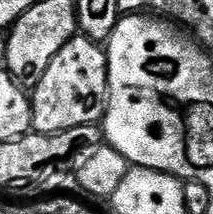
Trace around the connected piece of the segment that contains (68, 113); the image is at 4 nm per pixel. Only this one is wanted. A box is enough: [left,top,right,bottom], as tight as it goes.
[31,33,108,135]

